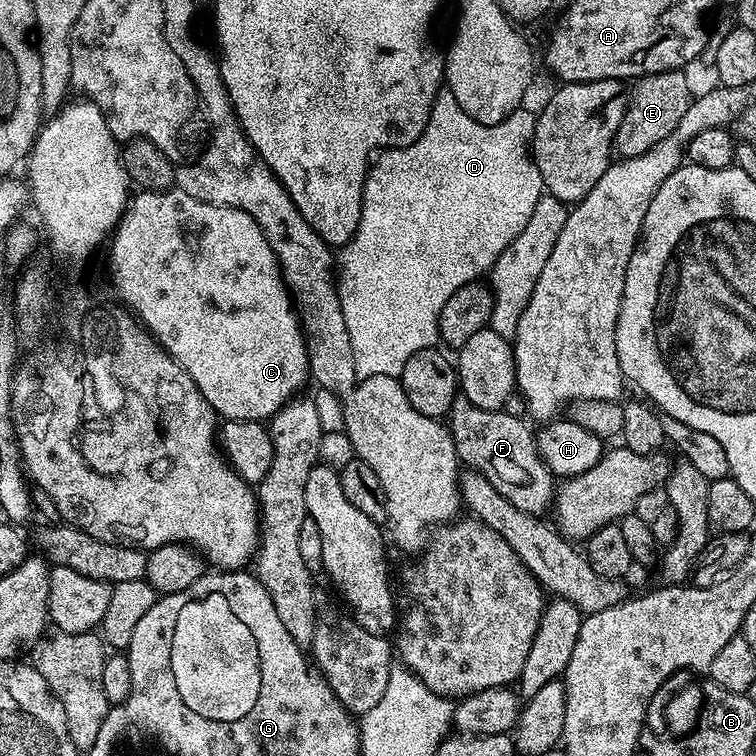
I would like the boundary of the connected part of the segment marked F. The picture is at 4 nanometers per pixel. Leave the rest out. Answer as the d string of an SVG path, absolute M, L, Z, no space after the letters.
M460 394L448 411L446 427L452 433L457 461L465 469L482 474L486 482L490 482L502 498L518 506L518 510L540 514L547 504L549 507L553 503L554 477L540 456L536 436L508 410L482 410Z

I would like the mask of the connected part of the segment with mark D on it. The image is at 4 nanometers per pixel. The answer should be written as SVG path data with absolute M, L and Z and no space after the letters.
M442 90L436 95L436 101L432 103L432 113L426 122L426 130L420 137L404 148L389 148L375 157L374 163L368 169L368 177L364 179L360 221L352 239L339 249L338 271L334 276L338 298L342 302L342 318L346 318L346 334L350 336L350 350L354 352L354 370L357 377L399 377L402 366L410 362L410 354L418 354L418 350L437 347L441 343L438 318L450 294L454 294L454 290L466 286L472 280L480 280L491 269L499 255L510 246L514 238L526 229L534 206L538 205L540 197L546 192L542 174L538 174L538 166L532 160L530 147L532 135L536 129L536 117L535 111L531 112L527 106L521 106L510 113L501 124L479 124L474 122L474 118L470 118L470 114L466 114L466 110L462 110L462 106L458 106L452 92Z

